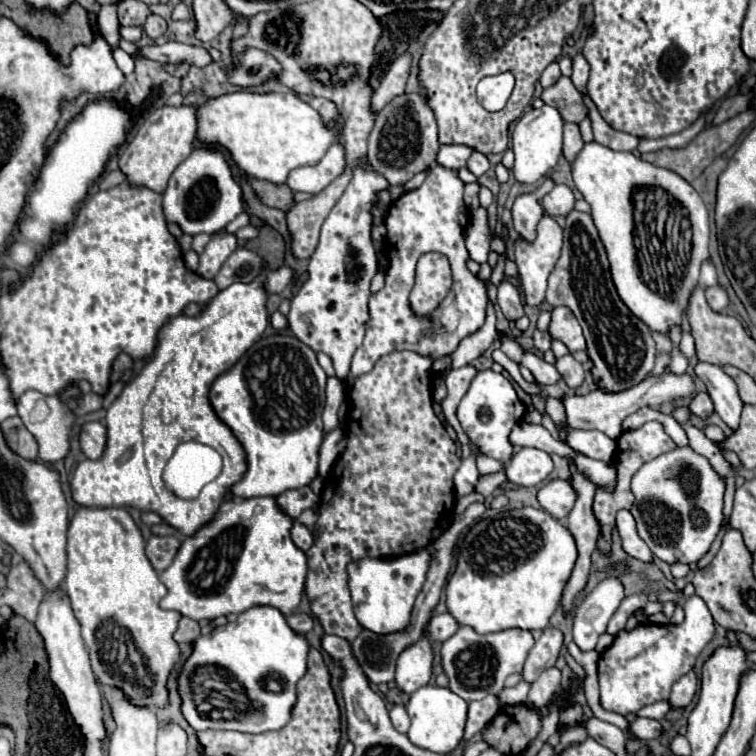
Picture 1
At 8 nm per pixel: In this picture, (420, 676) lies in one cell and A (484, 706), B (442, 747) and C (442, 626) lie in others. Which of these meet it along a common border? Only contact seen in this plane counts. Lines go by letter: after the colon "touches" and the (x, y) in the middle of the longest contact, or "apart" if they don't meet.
A: apart
B: touches (417, 689)
C: touches (427, 638)

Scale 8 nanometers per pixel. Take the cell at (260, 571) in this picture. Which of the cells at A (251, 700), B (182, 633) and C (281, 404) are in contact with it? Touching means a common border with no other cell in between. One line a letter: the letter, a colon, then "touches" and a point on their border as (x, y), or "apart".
A: touches (264, 605)
B: touches (189, 617)
C: touches (252, 497)

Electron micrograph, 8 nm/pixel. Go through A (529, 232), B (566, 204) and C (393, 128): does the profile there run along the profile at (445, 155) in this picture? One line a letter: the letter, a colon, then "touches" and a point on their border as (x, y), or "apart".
A: apart
B: apart
C: touches (436, 154)

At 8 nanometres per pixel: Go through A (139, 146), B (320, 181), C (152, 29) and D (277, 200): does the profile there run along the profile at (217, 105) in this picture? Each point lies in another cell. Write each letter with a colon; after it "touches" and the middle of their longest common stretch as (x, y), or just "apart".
A: touches (196, 124)
B: touches (311, 164)
C: apart
D: touches (266, 180)

